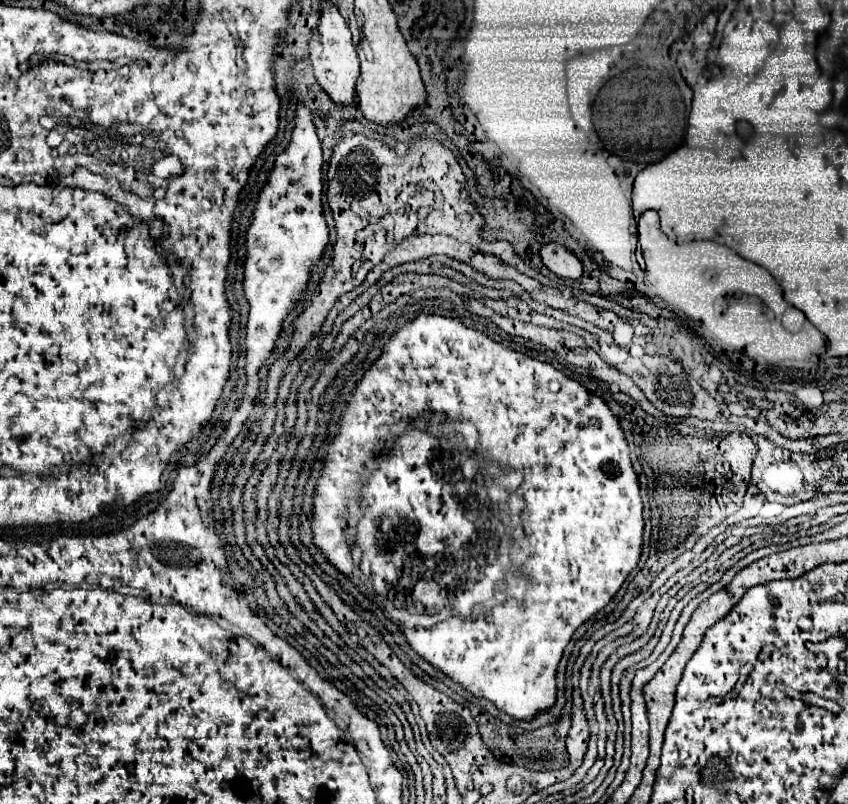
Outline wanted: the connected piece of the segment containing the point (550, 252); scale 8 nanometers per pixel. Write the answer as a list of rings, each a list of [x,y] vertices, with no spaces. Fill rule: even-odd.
[[[548,243],[540,249],[542,263],[558,277],[570,279],[570,281],[580,281],[582,277],[582,263],[562,245]]]

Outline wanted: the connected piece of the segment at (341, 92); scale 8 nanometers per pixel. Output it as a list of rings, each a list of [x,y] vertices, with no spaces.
[[[322,3],[322,19],[310,41],[310,61],[314,65],[314,75],[316,75],[322,91],[326,91],[328,97],[336,105],[346,107],[356,101],[356,83],[360,79],[360,61],[356,55],[356,47],[352,45],[352,35],[348,31],[348,25],[340,17],[340,13],[334,5]]]

